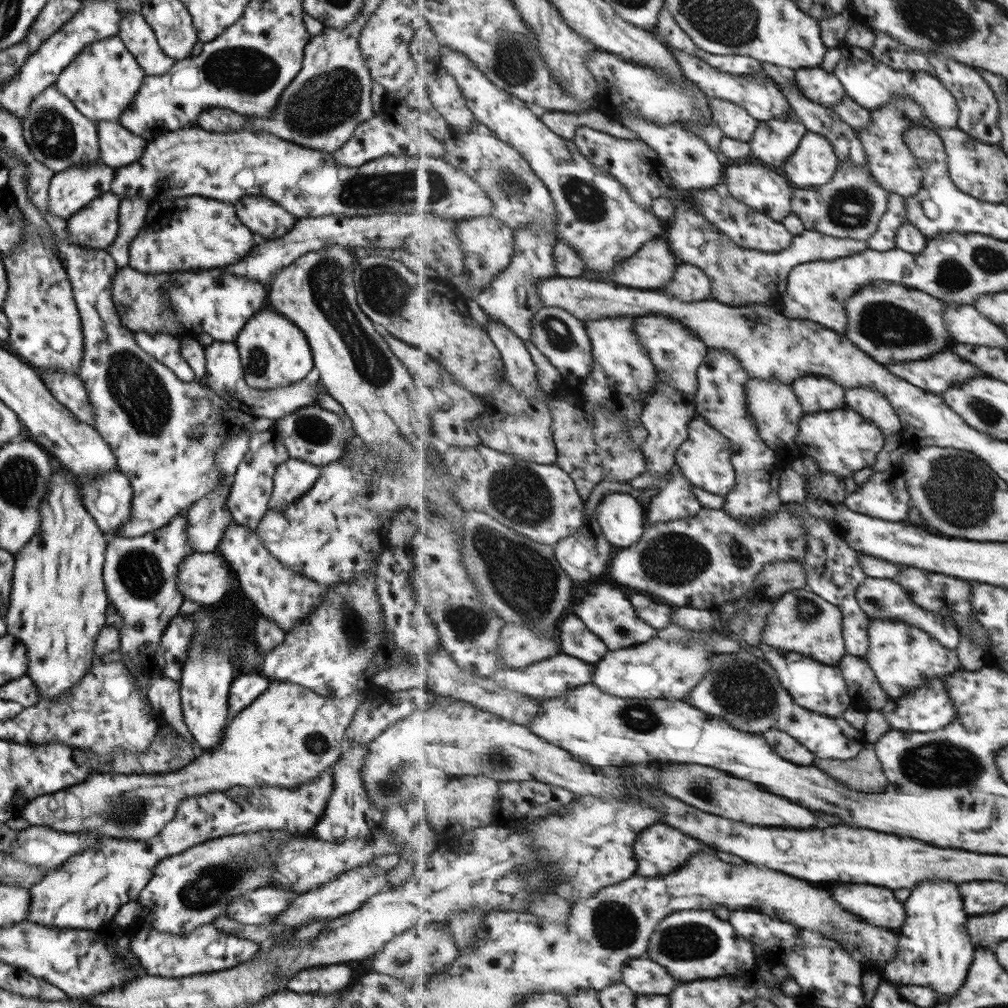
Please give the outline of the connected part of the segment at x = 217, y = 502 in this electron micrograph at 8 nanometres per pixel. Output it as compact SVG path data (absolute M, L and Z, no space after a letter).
M231 477L224 484L197 500L184 516L187 521L187 541L193 553L214 552L225 530L232 524L227 509Z

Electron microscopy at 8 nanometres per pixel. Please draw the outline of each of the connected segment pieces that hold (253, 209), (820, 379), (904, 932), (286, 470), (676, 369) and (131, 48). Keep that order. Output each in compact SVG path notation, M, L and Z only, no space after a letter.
M243 196L232 203L236 217L258 240L278 239L292 229L296 217L263 196Z
M809 375L792 382L805 414L833 411L847 406L846 388L826 376Z
M937 880L920 882L918 886L921 886L921 888L915 887L909 900L904 903L907 911L907 922L901 928L895 930L900 936L900 945L895 962L881 966L880 974L882 978L891 980L895 984L931 987L941 997L941 1003L949 1003L953 997L959 994L961 987L968 980L967 976L971 971L977 945L968 933L969 914L965 910L959 886L957 884L945 884L945 882L935 884L935 882Z
M291 457L276 466L273 473L272 490L267 501L268 510L281 510L293 504L314 484L320 467Z
M665 315L639 317L633 325L639 342L648 350L653 364L660 374L670 377L668 382L677 390L696 393L700 387L698 372L705 364L710 348L697 336L697 332L685 326L680 320Z
M138 11L129 12L129 14L123 14L123 16L121 16L117 36L121 40L123 46L125 46L125 49L133 56L135 62L137 62L137 64L142 68L144 75L161 76L165 74L165 72L167 72L175 62L162 54L157 45L155 35Z

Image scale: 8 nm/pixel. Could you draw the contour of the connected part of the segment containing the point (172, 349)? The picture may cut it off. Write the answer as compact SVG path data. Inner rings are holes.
M138 330L132 333L137 346L151 355L156 361L164 364L183 382L195 380L194 372L187 361L179 354L180 337L161 333Z

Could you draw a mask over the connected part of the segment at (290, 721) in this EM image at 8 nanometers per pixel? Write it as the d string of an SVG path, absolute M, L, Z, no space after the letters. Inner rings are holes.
M270 680L267 690L257 696L249 708L239 712L224 728L220 743L210 751L195 757L181 770L171 774L109 774L98 773L88 777L77 786L62 788L57 792L36 796L27 801L27 806L17 814L24 818L30 826L49 827L66 833L99 833L103 837L114 839L131 839L147 842L157 836L165 824L171 822L179 801L186 796L199 796L217 790L225 790L233 786L281 786L293 788L299 782L309 782L323 768L333 766L343 751L344 730L351 722L354 710L371 697L354 692L347 698L325 698L293 683Z

